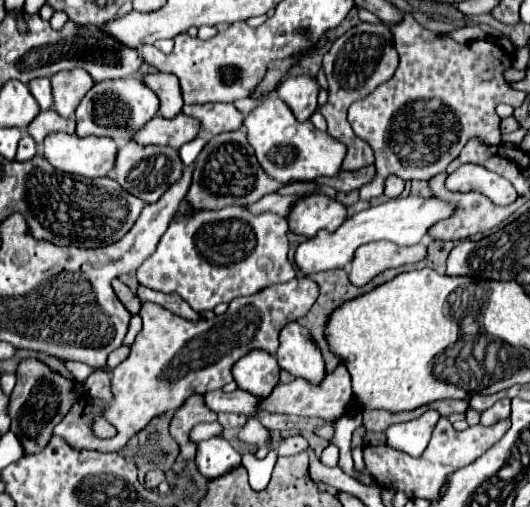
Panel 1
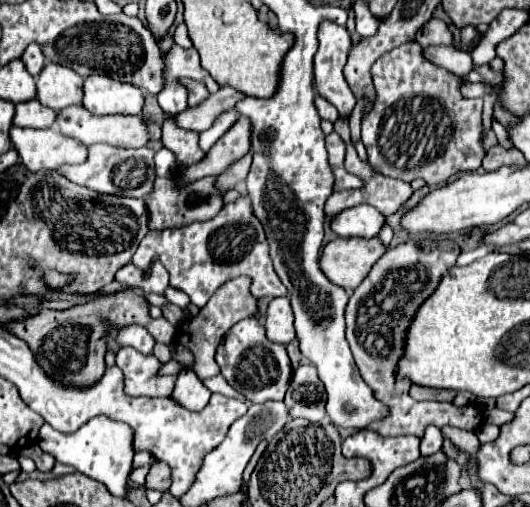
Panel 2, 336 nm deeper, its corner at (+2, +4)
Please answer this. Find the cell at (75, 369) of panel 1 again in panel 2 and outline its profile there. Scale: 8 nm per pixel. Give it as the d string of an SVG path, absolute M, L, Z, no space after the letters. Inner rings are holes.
M120 348L116 352L116 366L122 370L124 374L124 392L128 396L170 396L170 390L174 388L174 378L176 376L164 376L164 378L158 378L156 376L156 370L160 366L160 362L154 358L154 356L144 356L144 354L138 354L134 348Z

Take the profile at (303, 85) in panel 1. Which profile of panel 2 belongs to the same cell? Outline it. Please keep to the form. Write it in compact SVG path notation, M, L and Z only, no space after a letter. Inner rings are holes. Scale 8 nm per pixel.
M322 22L320 36L318 36L318 52L314 56L314 86L322 98L326 98L328 102L332 102L338 108L342 118L348 118L354 104L356 104L356 98L348 90L348 84L342 76L342 68L346 64L346 56L348 56L350 46L352 46L352 42L350 42L348 30L344 26L338 26L334 22Z

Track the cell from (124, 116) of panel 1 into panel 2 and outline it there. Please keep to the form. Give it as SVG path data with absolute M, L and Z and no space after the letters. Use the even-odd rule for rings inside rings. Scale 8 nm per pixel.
M90 76L84 80L84 108L92 114L140 114L144 108L144 92L138 86L122 84L106 76Z

